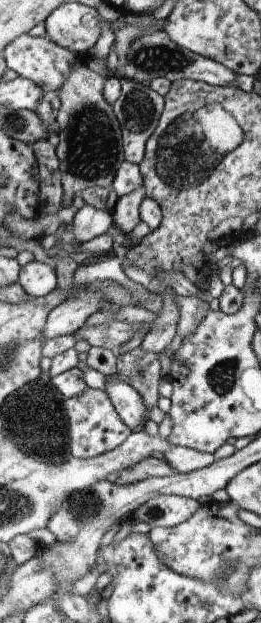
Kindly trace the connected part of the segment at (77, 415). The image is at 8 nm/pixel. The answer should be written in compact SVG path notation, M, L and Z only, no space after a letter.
M85 389L81 395L75 395L64 401L68 419L69 452L81 459L93 459L116 449L132 435L131 429L121 421L109 395L101 389Z

